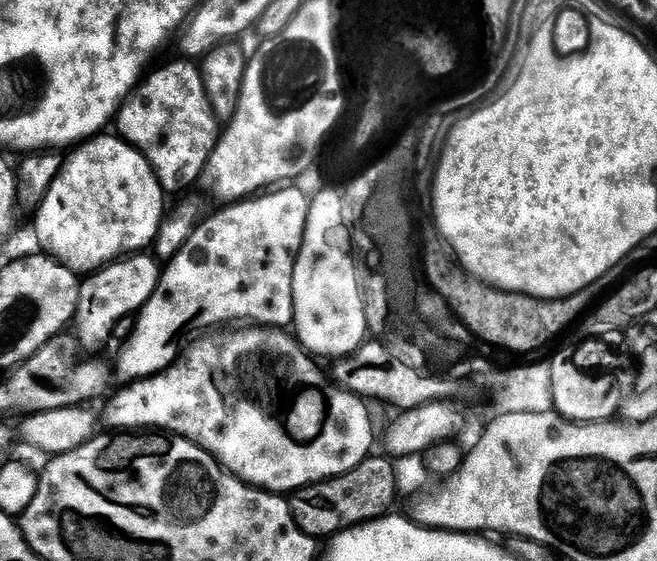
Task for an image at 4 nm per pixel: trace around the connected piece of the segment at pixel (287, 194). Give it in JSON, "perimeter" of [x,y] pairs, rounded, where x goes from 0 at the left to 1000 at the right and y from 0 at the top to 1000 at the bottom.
{"perimeter":[[[426,332],[422,333],[419,339],[408,339],[403,340],[400,346],[390,346],[385,348],[382,353],[368,357],[364,360],[353,360],[349,362],[346,367],[336,369],[341,371],[336,374],[336,378],[329,378],[324,381],[323,387],[306,390],[304,398],[300,399],[298,408],[292,412],[289,417],[289,424],[283,431],[283,439],[277,439],[277,446],[271,446],[271,453],[265,458],[262,458],[260,463],[254,465],[253,476],[245,483],[244,487],[244,501],[240,503],[240,510],[234,517],[234,524],[231,526],[227,535],[219,542],[219,547],[213,551],[210,561],[205,565],[207,570],[207,586],[201,592],[201,601],[196,602],[195,608],[189,613],[189,622],[183,627],[183,636],[177,642],[177,656],[174,649],[174,663],[178,672],[183,670],[186,676],[189,676],[189,681],[205,681],[210,677],[221,677],[225,670],[237,670],[244,663],[251,663],[254,656],[262,654],[263,649],[269,647],[272,643],[283,615],[291,608],[294,602],[303,601],[306,595],[315,594],[318,588],[329,588],[333,586],[336,581],[347,581],[352,578],[347,578],[352,574],[352,570],[371,570],[365,574],[376,574],[379,579],[384,581],[400,581],[403,585],[423,585],[431,586],[434,581],[444,578],[444,561],[447,560],[447,474],[451,472],[451,455],[457,449],[457,440],[460,439],[460,431],[463,428],[463,412],[467,406],[467,389],[469,389],[469,373],[470,373],[470,358],[472,349],[470,344],[463,344],[460,337],[451,335],[457,332]]]}

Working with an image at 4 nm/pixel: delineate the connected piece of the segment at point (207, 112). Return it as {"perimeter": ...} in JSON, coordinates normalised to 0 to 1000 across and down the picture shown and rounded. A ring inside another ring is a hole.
{"perimeter":[[[269,105],[263,114],[247,116],[227,143],[215,141],[189,176],[174,209],[174,228],[183,248],[205,260],[225,283],[240,324],[251,339],[271,333],[280,314],[286,321],[297,314],[300,319],[323,280],[332,248],[332,216],[317,178],[309,127],[303,119],[298,123],[298,114],[285,105]]]}

